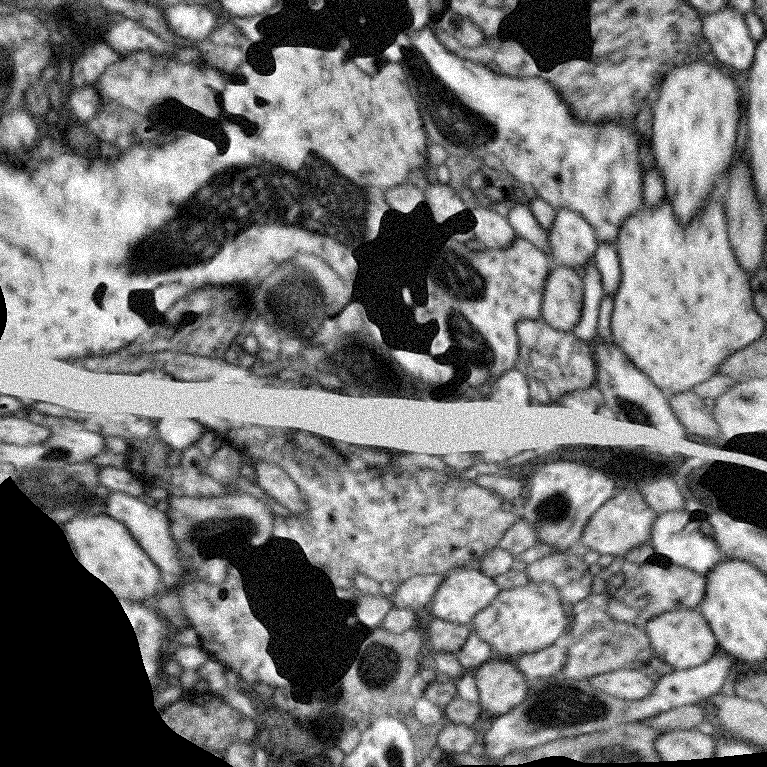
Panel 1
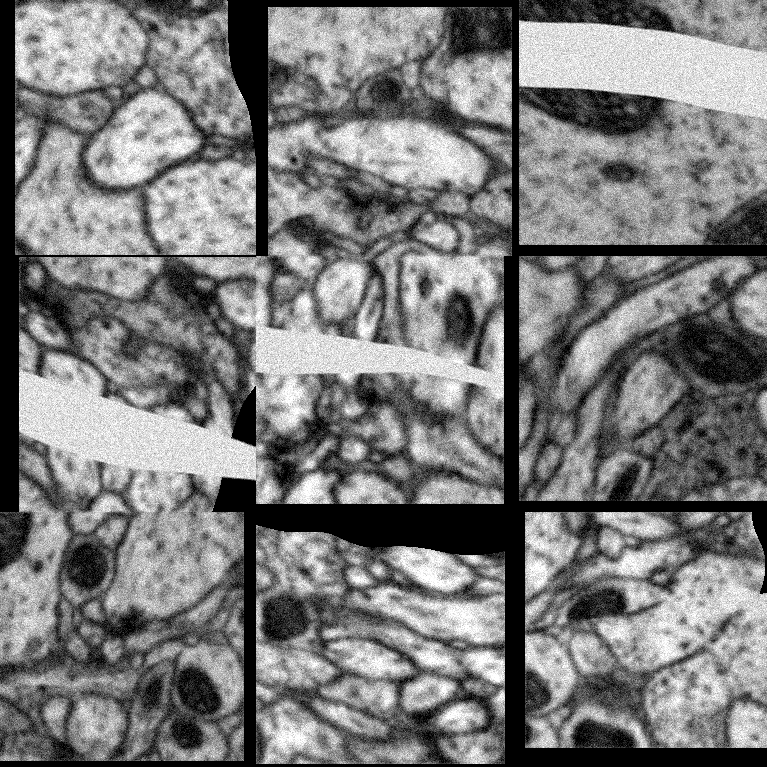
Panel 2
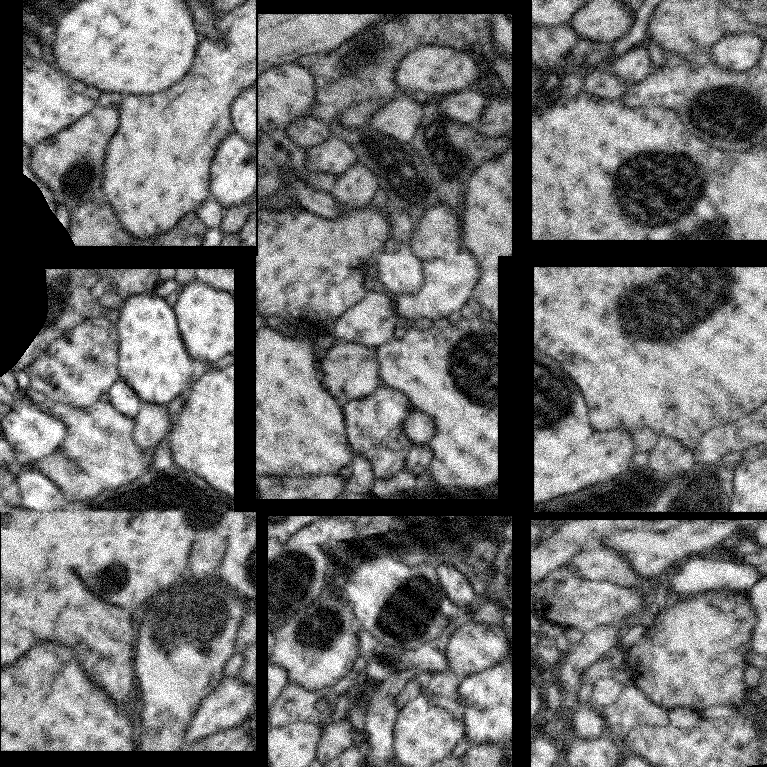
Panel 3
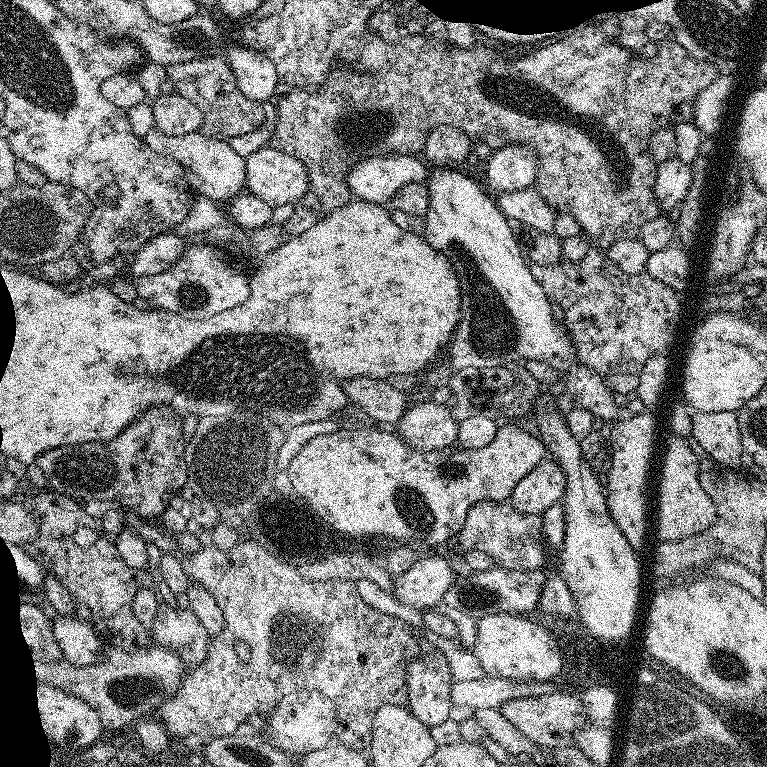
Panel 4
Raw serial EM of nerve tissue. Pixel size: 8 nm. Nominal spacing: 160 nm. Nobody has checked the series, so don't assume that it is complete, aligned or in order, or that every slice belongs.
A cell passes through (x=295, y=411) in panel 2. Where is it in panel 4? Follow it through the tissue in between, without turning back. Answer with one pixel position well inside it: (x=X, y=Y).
(x=376, y=398)

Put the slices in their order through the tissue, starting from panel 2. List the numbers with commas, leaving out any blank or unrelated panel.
2, 3, 1, 4

